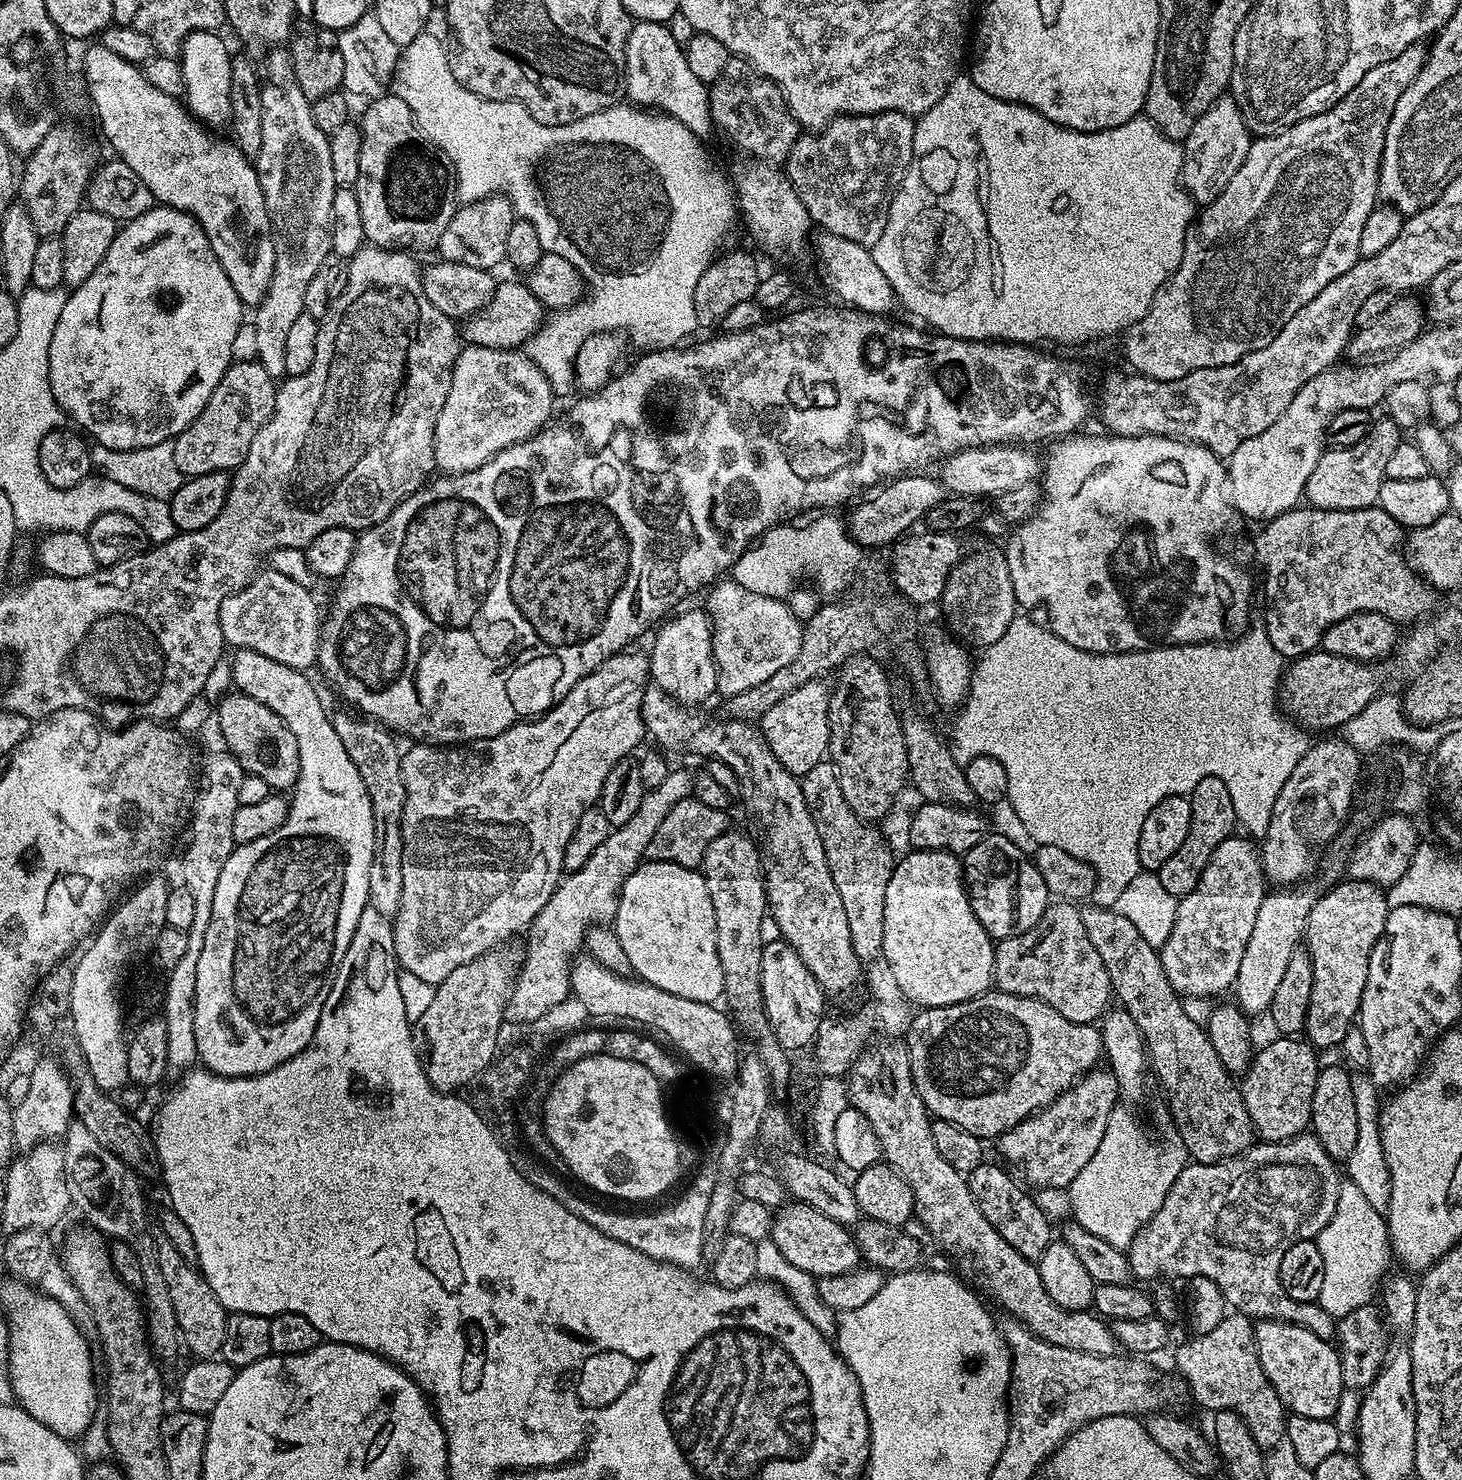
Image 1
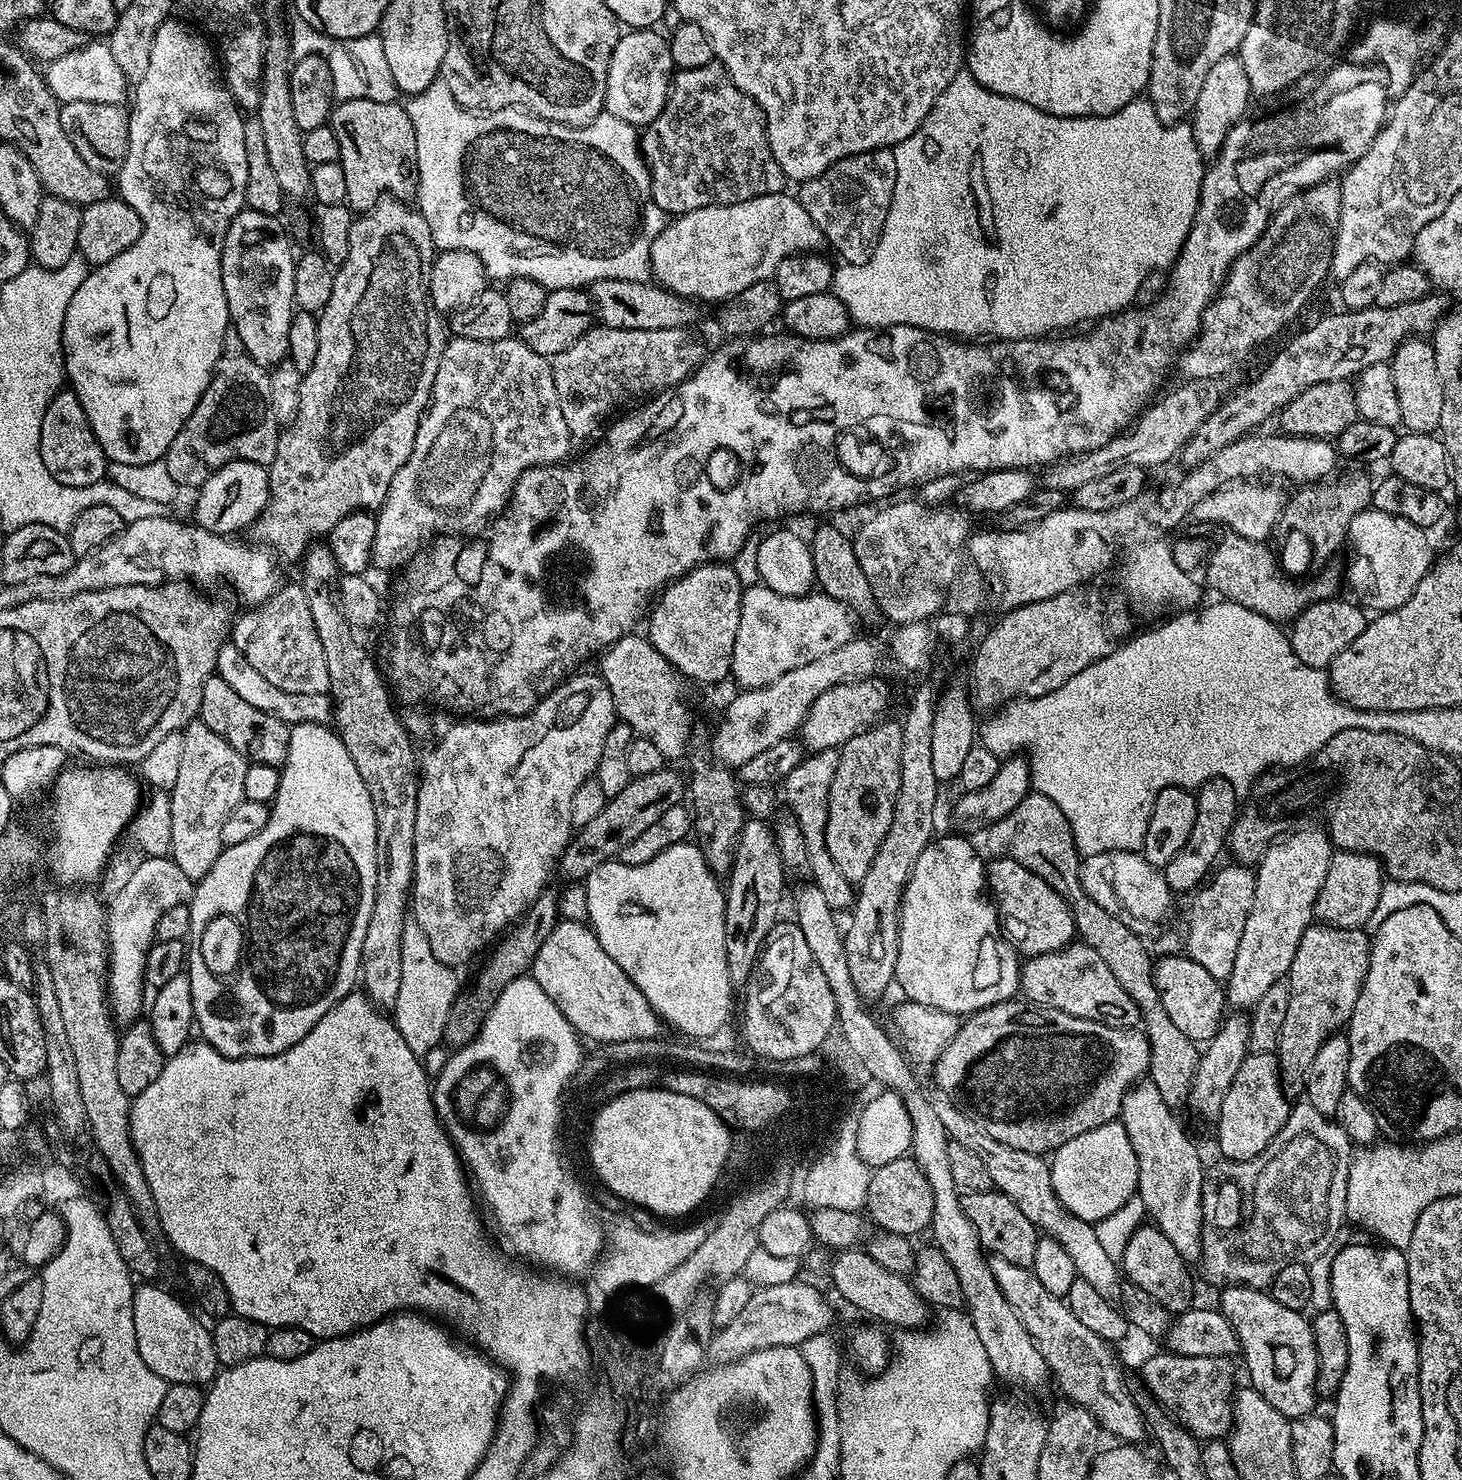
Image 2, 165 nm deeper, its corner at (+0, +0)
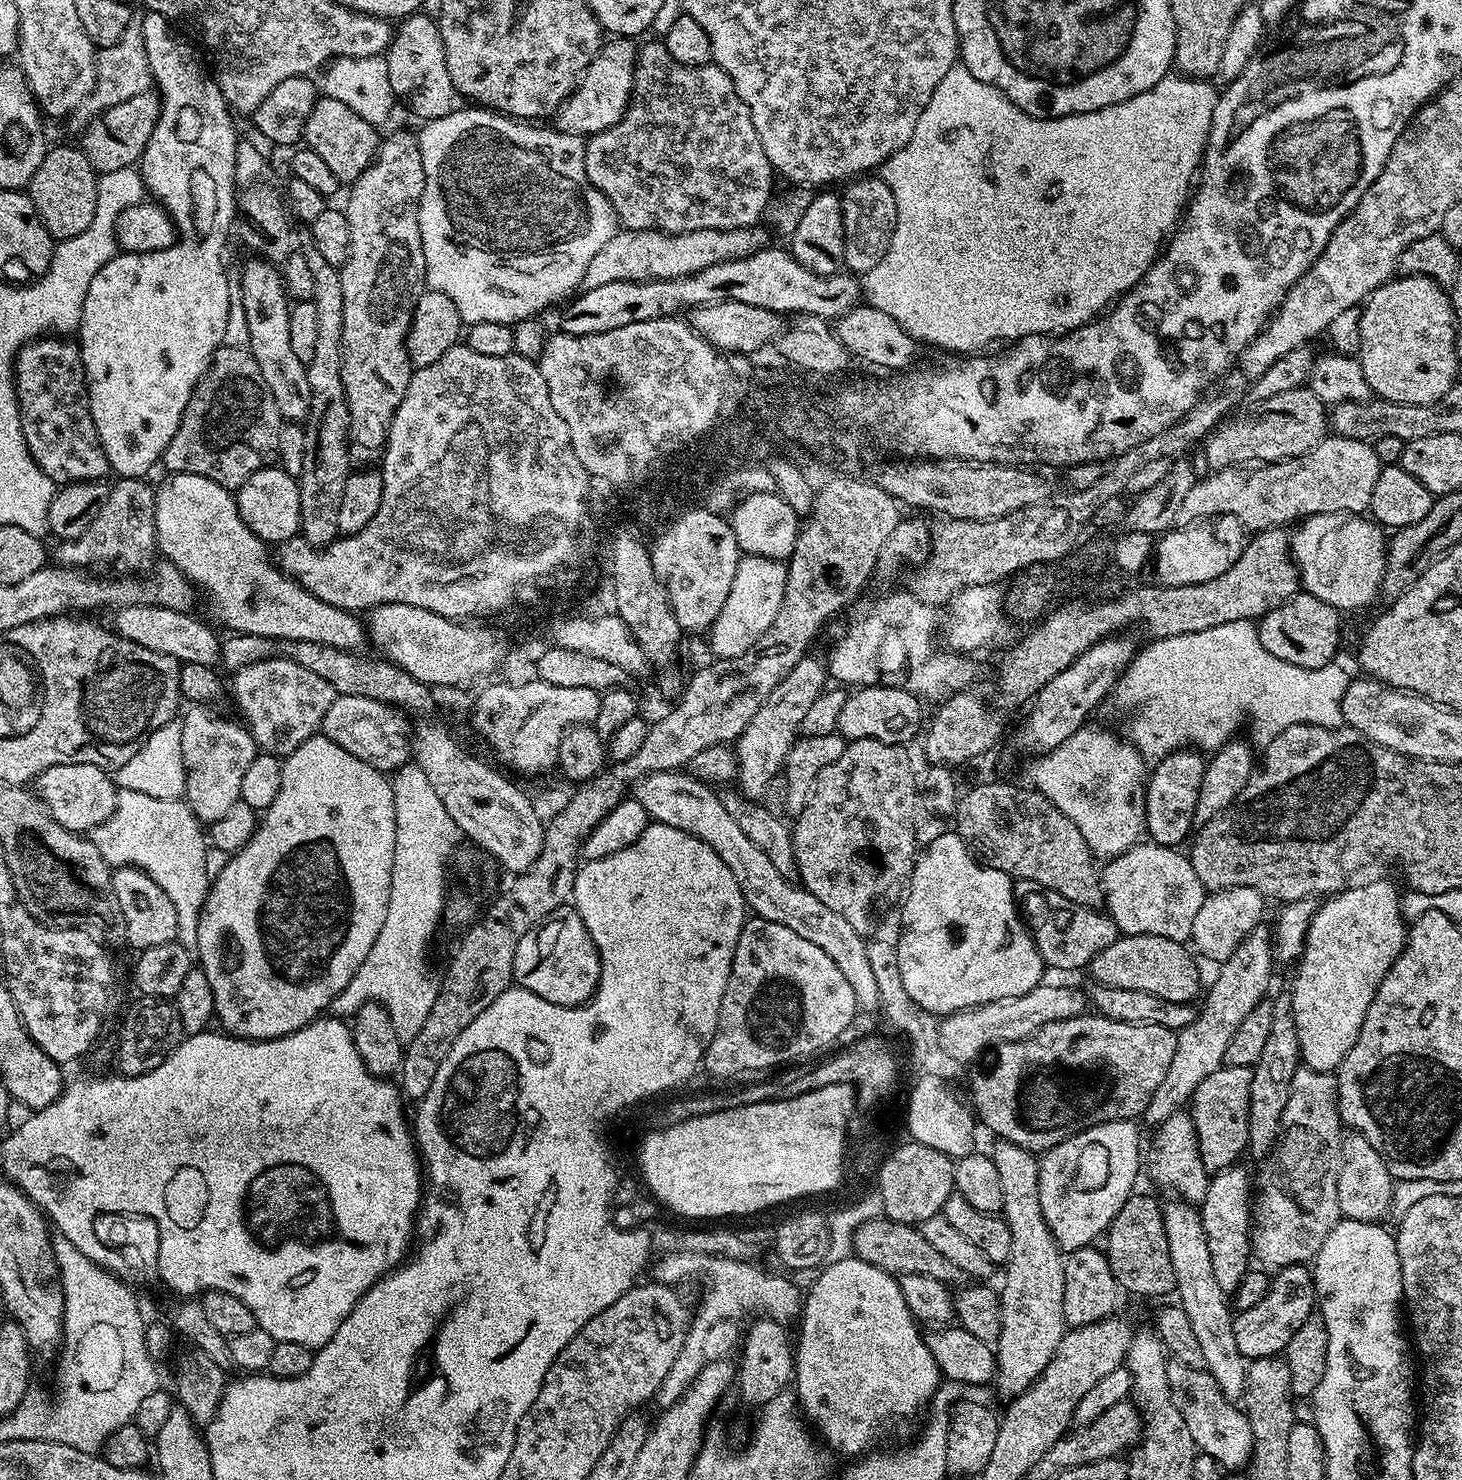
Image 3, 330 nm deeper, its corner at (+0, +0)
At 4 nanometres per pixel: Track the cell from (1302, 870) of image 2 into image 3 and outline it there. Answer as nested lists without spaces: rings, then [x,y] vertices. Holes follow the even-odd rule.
[[[1255,928],[1236,947],[1234,954],[1230,954],[1230,958],[1219,965],[1220,973],[1209,988],[1207,985],[1204,1005],[1199,1005],[1194,1022],[1176,1033],[1174,1058],[1170,1061],[1158,1090],[1154,1090],[1142,1113],[1142,1120],[1149,1126],[1162,1123],[1170,1114],[1181,1111],[1191,1101],[1202,1078],[1214,1074],[1224,1064],[1226,1046],[1230,1046],[1234,1030],[1238,1030],[1238,1026],[1242,1026],[1246,1019],[1246,1014],[1250,1014],[1250,1010],[1254,1010],[1254,1006],[1265,999],[1264,991],[1272,980],[1272,964],[1274,965],[1274,940],[1266,928]]]

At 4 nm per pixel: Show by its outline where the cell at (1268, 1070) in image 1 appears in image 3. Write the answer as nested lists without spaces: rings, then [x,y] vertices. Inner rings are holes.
[[[1222,1066],[1214,1074],[1202,1078],[1190,1101],[1190,1115],[1198,1138],[1202,1166],[1210,1174],[1231,1168],[1248,1146],[1250,1082],[1252,1068]]]

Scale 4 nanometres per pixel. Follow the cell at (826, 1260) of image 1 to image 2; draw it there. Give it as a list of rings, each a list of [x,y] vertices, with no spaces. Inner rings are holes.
[[[840,1250],[833,1256],[836,1257],[833,1260],[831,1257],[830,1260],[832,1284],[846,1303],[881,1320],[876,1321],[881,1325],[893,1324],[896,1330],[920,1330],[929,1323],[930,1306],[917,1294],[916,1287],[908,1276],[898,1276],[886,1270],[886,1266],[878,1266],[878,1262],[874,1262],[874,1258],[870,1258],[866,1250]]]

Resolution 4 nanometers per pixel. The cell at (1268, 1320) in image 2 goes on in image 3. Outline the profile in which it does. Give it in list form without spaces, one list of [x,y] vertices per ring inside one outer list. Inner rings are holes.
[[[1241,1166],[1224,1168],[1208,1181],[1206,1198],[1200,1205],[1200,1221],[1206,1234],[1206,1246],[1210,1246],[1210,1266],[1214,1266],[1214,1282],[1222,1286],[1225,1294],[1235,1293],[1242,1278],[1250,1271],[1248,1255],[1253,1255],[1254,1204],[1248,1200],[1248,1172]]]

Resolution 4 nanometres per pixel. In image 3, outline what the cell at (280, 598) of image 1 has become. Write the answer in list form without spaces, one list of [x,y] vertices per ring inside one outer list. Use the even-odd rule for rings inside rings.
[[[281,656],[248,663],[233,673],[232,680],[238,704],[245,712],[243,719],[257,745],[263,751],[279,756],[292,753],[302,742],[317,733],[326,710],[333,705],[338,695],[330,682],[294,660]]]

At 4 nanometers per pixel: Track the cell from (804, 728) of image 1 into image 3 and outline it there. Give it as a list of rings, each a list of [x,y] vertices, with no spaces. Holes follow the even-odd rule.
[[[860,686],[849,695],[848,700],[842,706],[842,714],[838,714],[838,722],[836,727],[845,741],[854,740],[877,740],[878,742],[886,742],[887,744],[907,745],[908,740],[912,740],[922,728],[922,720],[920,724],[920,704],[913,693],[909,692],[907,687],[900,688],[884,688],[885,686]]]

